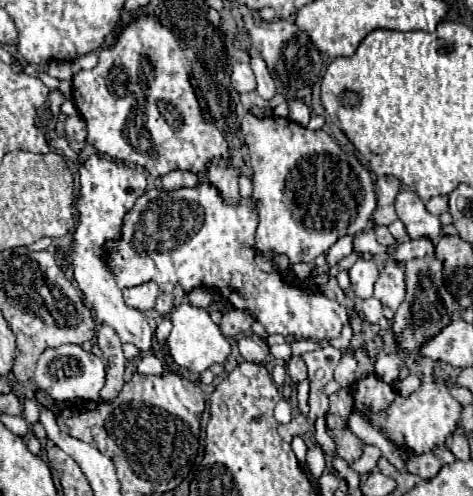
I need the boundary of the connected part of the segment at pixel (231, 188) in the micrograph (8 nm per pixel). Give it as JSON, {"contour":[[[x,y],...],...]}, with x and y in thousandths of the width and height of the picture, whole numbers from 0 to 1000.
{"contour":[[[448,329],[440,337],[440,361],[448,373],[461,377],[461,385],[469,389],[478,409],[503,409],[503,341],[486,337],[486,333],[461,333]]]}

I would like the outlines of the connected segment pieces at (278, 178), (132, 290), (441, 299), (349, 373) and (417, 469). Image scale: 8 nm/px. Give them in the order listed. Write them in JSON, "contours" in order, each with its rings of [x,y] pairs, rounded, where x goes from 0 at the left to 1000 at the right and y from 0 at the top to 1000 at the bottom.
{"contours":[[[[520,228],[512,248],[507,248],[510,270],[516,272],[516,284],[529,300],[529,329],[533,329],[533,345],[537,345],[537,401],[541,401],[541,413],[545,413],[545,438],[550,438],[550,450],[545,450],[545,466],[541,466],[541,498],[550,506],[584,506],[584,510],[600,510],[609,514],[613,530],[655,530],[664,526],[672,514],[689,510],[719,478],[727,474],[753,474],[761,470],[778,446],[786,442],[786,429],[795,421],[795,389],[791,389],[791,365],[782,357],[782,345],[774,337],[765,337],[757,329],[757,321],[748,317],[748,325],[740,321],[740,313],[732,313],[715,288],[689,272],[681,260],[672,264],[655,264],[613,240],[596,240],[596,236],[537,236],[533,228]]],[[[313,567],[313,571],[300,571],[300,575],[288,575],[288,579],[271,579],[262,587],[262,607],[292,623],[292,627],[317,627],[326,619],[326,607],[334,599],[338,583],[330,571]]],[[[922,518],[858,526],[858,603],[846,611],[846,623],[837,623],[829,643],[829,679],[837,704],[833,712],[812,712],[795,724],[791,748],[803,764],[841,764],[850,740],[884,732],[892,720],[888,696],[922,679],[922,671],[930,671],[930,663],[956,647],[964,611],[939,575],[934,546],[939,530]]],[[[727,712],[710,748],[706,748],[706,764],[719,772],[719,780],[740,780],[753,768],[753,724],[740,712]]],[[[922,901],[918,909],[905,913],[869,917],[856,933],[860,950],[867,954],[884,958],[892,966],[911,966],[922,960],[934,938],[953,935],[956,929],[964,929],[964,925],[951,907]]]]}

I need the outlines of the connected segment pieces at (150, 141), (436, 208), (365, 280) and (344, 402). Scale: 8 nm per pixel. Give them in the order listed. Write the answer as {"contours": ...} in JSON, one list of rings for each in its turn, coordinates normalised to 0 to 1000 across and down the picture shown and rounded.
{"contours":[[[[300,30],[275,42],[245,91],[207,107],[207,131],[152,159],[156,212],[186,256],[182,284],[211,308],[304,337],[326,357],[364,341],[431,349],[448,321],[482,317],[469,264],[427,236],[402,171],[402,139],[372,75],[330,34]]],[[[943,393],[913,397],[909,405],[901,405],[901,421],[905,421],[913,433],[930,433],[930,429],[947,425],[947,397],[943,397]]],[[[757,522],[744,542],[736,546],[740,550],[740,571],[748,579],[748,591],[761,599],[761,603],[774,603],[774,599],[786,599],[786,579],[791,579],[791,567],[799,563],[799,538],[786,522]]],[[[719,784],[715,792],[698,796],[698,825],[693,825],[693,833],[715,837],[715,841],[723,841],[727,849],[740,845],[740,837],[748,833],[748,825],[744,825],[744,796],[740,796],[740,784]]]]}

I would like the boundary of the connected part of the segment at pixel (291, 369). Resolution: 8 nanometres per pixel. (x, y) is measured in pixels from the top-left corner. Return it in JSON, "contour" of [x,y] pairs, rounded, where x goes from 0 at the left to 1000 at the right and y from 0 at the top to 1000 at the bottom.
{"contour":[[[617,720],[609,732],[609,760],[622,776],[638,772],[647,764],[647,736],[638,728],[638,720]]]}

